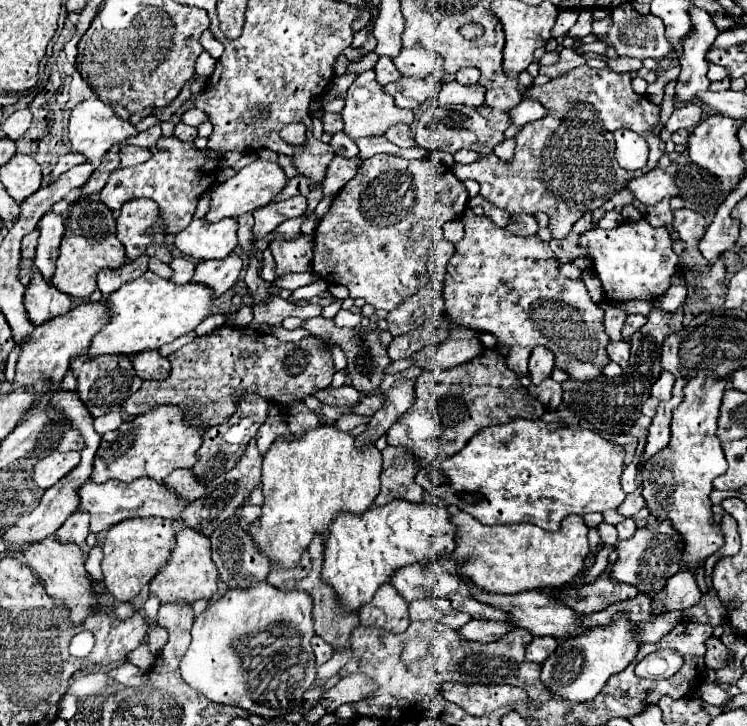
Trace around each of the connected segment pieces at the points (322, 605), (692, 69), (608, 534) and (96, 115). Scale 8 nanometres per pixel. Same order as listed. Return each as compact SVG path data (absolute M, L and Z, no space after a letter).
M315 534L313 542L309 544L309 554L311 554L311 572L297 582L297 590L305 590L313 596L313 604L315 604L315 612L313 612L313 620L315 620L315 634L321 636L325 642L329 642L333 648L345 648L349 646L349 634L351 630L359 624L359 616L357 612L345 612L341 606L339 606L339 600L337 600L337 594L335 590L323 582L321 578L321 562L323 562L323 540L325 536L323 534Z
M691 8L691 32L683 38L683 54L679 58L681 74L677 78L677 100L691 102L699 92L709 88L705 54L719 36L711 16L703 8Z
M601 522L597 530L599 530L599 534L601 534L601 542L605 542L605 544L609 544L609 546L613 546L613 544L617 542L617 530L615 530L615 526L609 526L609 524Z
M89 98L85 102L79 102L73 112L71 112L71 118L69 118L69 140L71 140L71 146L73 146L73 152L77 154L83 154L91 164L99 166L101 164L101 156L113 146L113 144L119 144L131 136L135 136L137 130L135 126L131 126L129 122L123 122L117 118L117 114L113 112L113 108L99 100L99 98Z

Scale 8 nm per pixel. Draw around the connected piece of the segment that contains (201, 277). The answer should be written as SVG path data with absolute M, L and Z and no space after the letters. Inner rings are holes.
M231 252L231 256L225 256L223 260L203 260L195 268L193 282L207 284L209 288L213 288L217 298L237 282L241 268L243 262L237 252Z

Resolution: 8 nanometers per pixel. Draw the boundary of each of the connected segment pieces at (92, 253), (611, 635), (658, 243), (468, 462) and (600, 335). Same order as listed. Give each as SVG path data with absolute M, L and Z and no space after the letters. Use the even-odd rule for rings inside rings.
M81 198L69 204L69 216L65 220L65 234L61 240L61 250L57 258L57 270L53 276L53 286L75 298L89 298L97 290L97 274L101 268L119 268L127 262L125 248L117 238L113 212L97 200Z
M615 620L615 624L591 628L587 636L575 636L575 640L563 640L557 646L557 650L543 662L541 682L551 694L561 696L569 702L593 700L603 690L609 676L625 670L635 658L639 644L633 638L633 628L635 626L627 624L627 620Z
M623 222L617 228L593 228L579 236L579 246L593 262L603 292L613 302L623 300L659 300L671 286L671 276L679 268L679 258L671 248L667 228L641 228L639 222ZM651 244L651 246L649 246ZM667 256L667 260L663 258Z
M519 418L503 426L485 428L483 432L475 434L475 438L467 442L467 446L457 454L423 466L417 472L415 482L429 494L445 500L445 504L457 506L483 524L531 522L545 530L559 530L561 520L569 514L583 516L587 512L605 512L621 506L625 500L625 492L619 482L623 472L623 458L623 446L605 440L595 430Z
M467 208L461 222L465 224L465 238L455 244L457 252L449 260L445 274L445 314L461 326L499 336L499 344L511 348L507 366L519 376L525 376L531 350L535 346L545 346L555 354L555 366L565 370L571 378L599 378L601 370L609 364L605 352L609 336L603 328L603 310L599 304L591 302L585 284L581 280L569 280L557 272L557 258L547 242L541 242L535 236L513 236L505 228L493 226L487 216L475 216L471 208Z

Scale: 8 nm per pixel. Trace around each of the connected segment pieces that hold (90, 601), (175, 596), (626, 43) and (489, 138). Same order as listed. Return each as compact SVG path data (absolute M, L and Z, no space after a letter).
M47 536L39 542L31 542L25 544L21 548L21 556L27 560L27 566L43 580L45 590L51 598L55 598L57 604L67 606L71 612L71 622L73 624L81 624L89 610L95 606L95 598L91 598L93 590L91 590L91 576L87 574L85 566L83 566L83 552L75 542L59 542L55 536Z
M183 528L175 536L175 546L169 554L169 560L163 564L163 568L157 572L157 576L151 580L149 590L151 594L159 596L161 602L175 602L175 600L187 600L195 602L199 598L211 598L217 592L217 568L211 560L211 544L207 536L201 536L199 532L191 528Z
M629 2L613 8L613 28L601 36L619 56L631 58L663 58L675 52L665 36L663 20L641 16Z
M445 104L445 106L433 106L427 108L425 114L419 118L415 128L415 142L425 148L427 152L449 152L455 154L461 148L475 150L479 154L491 154L493 148L503 142L503 132L509 128L509 116L507 112L499 112L489 106L465 106L465 104Z

